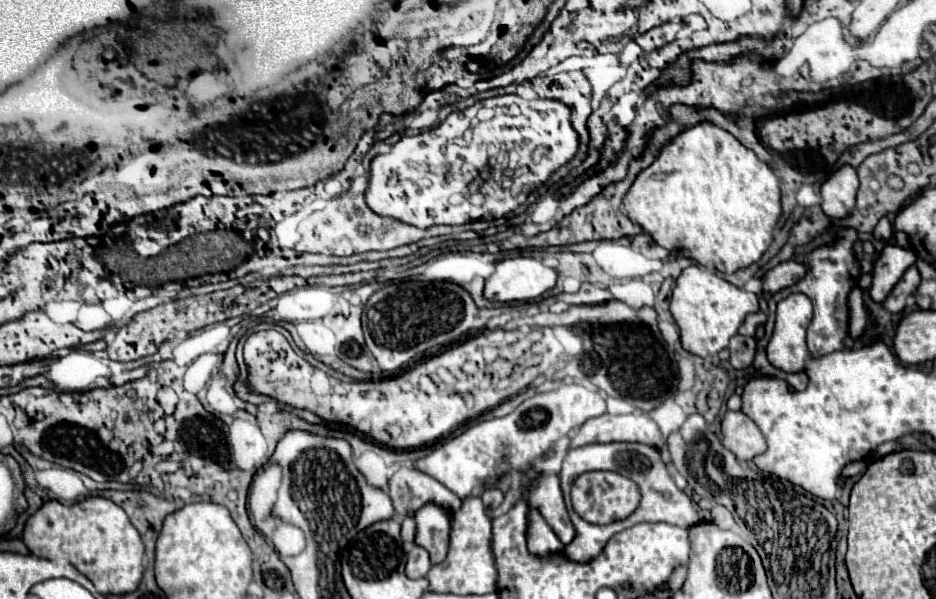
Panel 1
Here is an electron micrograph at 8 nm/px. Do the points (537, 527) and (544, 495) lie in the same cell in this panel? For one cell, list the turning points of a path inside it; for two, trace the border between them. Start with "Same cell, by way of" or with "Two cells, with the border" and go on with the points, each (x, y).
Two cells, with the border (530, 508), (536, 509), (543, 515), (545, 521), (547, 521), (555, 535), (559, 538), (559, 541), (562, 541), (563, 545), (566, 546)

